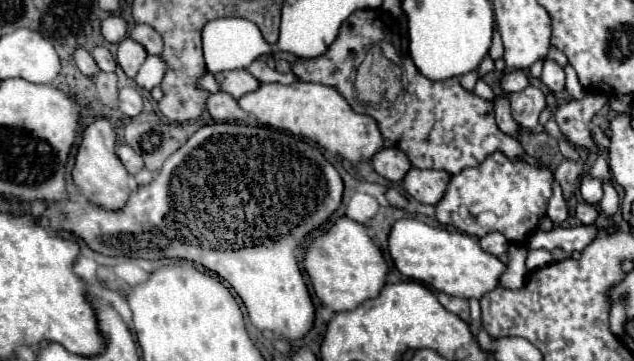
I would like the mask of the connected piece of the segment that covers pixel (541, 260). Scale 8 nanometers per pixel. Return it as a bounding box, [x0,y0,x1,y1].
[527,250,553,270]

